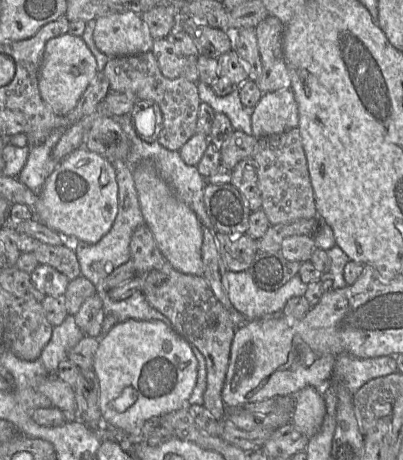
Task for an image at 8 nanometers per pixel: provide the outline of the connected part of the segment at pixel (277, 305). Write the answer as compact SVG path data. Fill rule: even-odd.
M248 271L226 272L228 297L234 308L248 321L281 315L287 301L304 296L307 284L296 275L274 291L259 288Z

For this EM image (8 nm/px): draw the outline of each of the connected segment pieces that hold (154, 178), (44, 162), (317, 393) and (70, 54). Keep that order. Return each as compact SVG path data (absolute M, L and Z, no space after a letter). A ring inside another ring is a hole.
M152 163L138 164L133 169L133 179L144 222L151 230L163 256L180 273L202 276L203 232L195 212L177 198Z
M69 127L56 128L44 142L28 145L28 158L17 179L37 196L40 195L47 178L59 164L52 157L52 150L67 128Z
M307 386L303 389L300 389L296 394L290 396L282 397L292 397L294 401L294 411L292 414L291 423L303 434L305 434L309 439L315 435L320 429L325 414L326 414L326 405L324 397L321 393L321 390Z
M69 32L51 38L45 45L39 69L39 92L47 106L57 115L67 115L77 105L96 76L96 58L82 39Z

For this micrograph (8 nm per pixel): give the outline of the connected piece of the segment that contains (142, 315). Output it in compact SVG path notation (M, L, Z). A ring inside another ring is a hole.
M135 292L127 299L121 301L113 301L109 298L108 293L98 293L102 300L102 310L105 315L113 315L117 322L123 322L128 319L136 320L159 320L166 324L170 323L158 310L153 308L146 300L142 292Z

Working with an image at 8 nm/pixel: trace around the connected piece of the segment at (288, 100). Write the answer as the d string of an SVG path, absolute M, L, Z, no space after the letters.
M292 89L263 93L254 108L252 135L258 139L298 126L298 106Z

